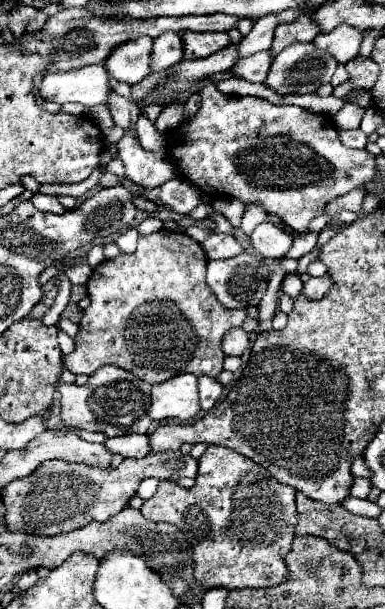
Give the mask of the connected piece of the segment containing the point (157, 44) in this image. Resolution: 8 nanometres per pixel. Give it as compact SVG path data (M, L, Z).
M163 32L153 40L151 72L161 72L183 58L183 40L179 32Z

